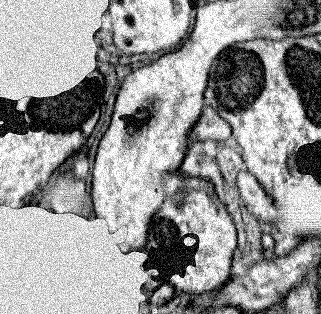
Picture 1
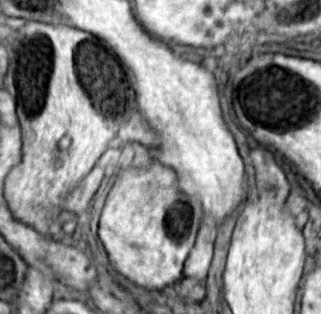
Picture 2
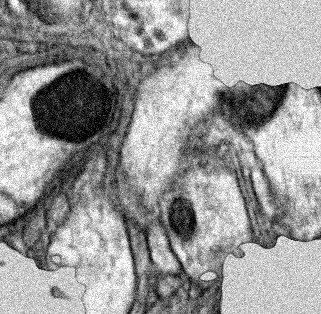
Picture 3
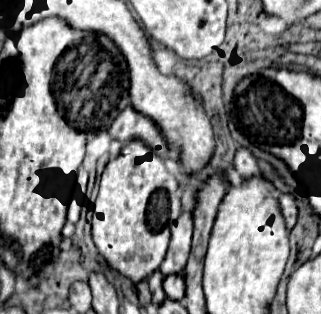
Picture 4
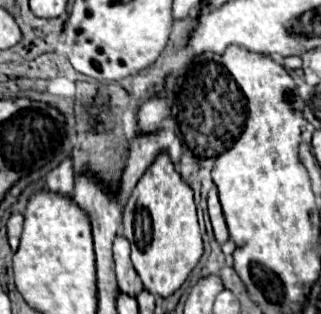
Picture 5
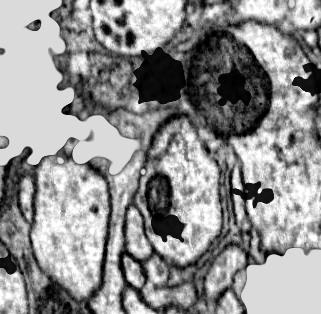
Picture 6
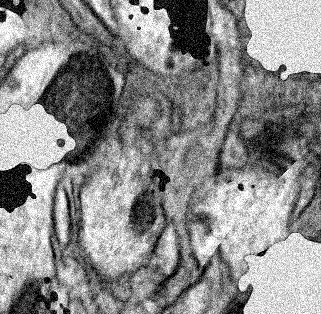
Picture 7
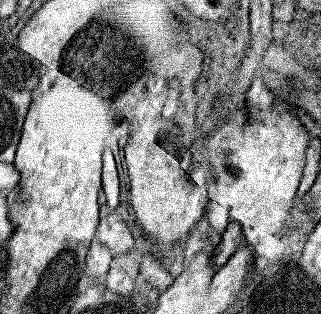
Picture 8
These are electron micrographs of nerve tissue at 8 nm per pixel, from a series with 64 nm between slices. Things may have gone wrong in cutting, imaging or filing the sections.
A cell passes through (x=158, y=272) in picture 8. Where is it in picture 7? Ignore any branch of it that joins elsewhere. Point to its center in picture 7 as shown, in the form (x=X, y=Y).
(x=109, y=308)

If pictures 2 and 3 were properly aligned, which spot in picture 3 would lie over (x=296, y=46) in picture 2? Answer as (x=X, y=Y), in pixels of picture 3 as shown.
(x=61, y=49)

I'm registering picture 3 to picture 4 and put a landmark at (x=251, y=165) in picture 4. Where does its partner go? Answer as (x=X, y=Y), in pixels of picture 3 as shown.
(x=90, y=162)

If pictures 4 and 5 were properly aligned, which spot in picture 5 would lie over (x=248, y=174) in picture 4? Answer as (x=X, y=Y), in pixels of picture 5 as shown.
(x=59, y=202)

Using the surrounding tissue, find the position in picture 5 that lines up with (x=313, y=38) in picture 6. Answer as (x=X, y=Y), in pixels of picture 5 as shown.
(x=294, y=62)

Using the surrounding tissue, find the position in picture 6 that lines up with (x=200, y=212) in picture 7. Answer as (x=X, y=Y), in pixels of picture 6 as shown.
(x=100, y=189)

